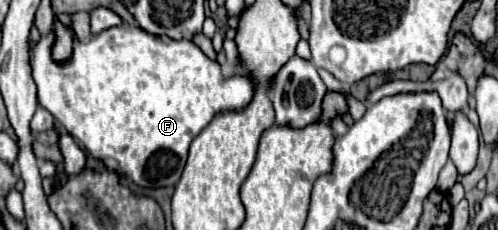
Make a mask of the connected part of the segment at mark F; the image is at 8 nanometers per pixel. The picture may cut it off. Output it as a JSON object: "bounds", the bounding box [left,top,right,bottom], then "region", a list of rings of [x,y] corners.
{"bounds":[30,26,256,188],"region":[[[116,26],[92,36],[90,42],[74,44],[74,54],[66,64],[56,64],[50,56],[54,34],[42,36],[30,52],[32,78],[38,86],[38,102],[60,122],[78,142],[108,170],[130,178],[142,188],[176,186],[184,170],[190,142],[218,114],[246,108],[254,94],[256,82],[244,74],[224,76],[216,60],[210,60],[192,40],[170,40],[152,36],[142,28]]]}

